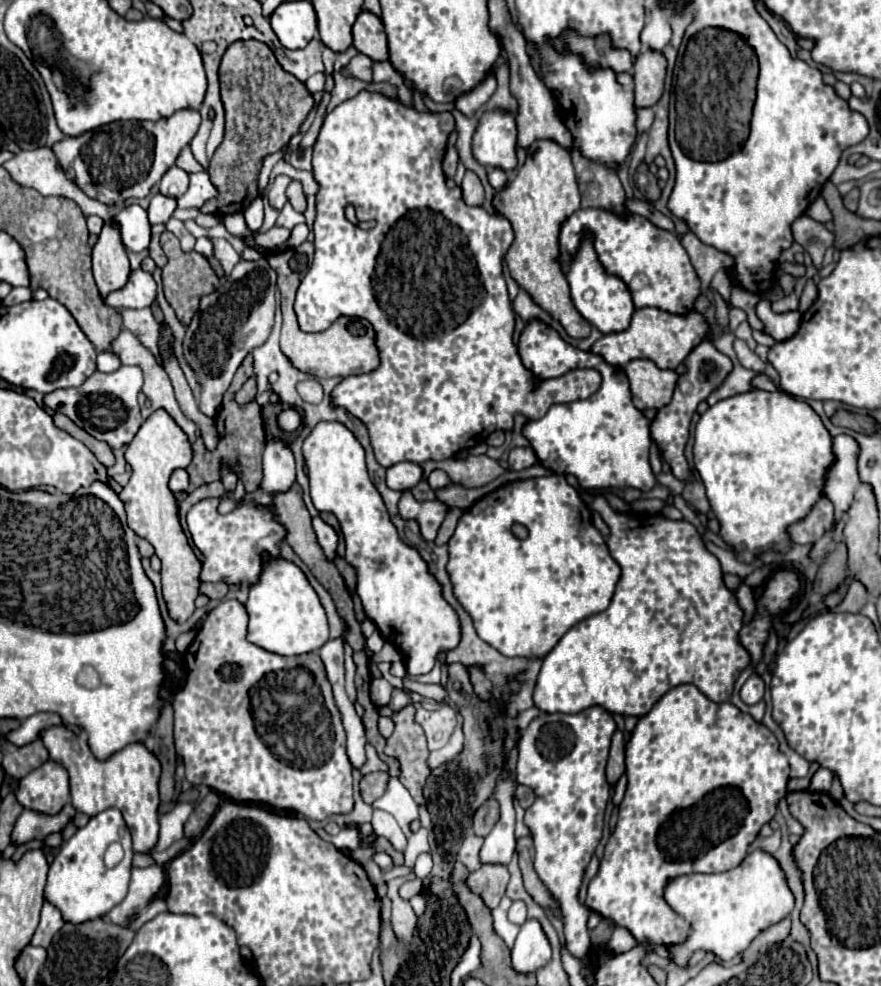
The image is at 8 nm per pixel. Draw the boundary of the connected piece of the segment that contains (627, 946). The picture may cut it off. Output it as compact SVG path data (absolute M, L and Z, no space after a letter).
M616 926L606 948L609 952L615 952L617 954L630 950L635 944L637 944L637 941L627 929Z

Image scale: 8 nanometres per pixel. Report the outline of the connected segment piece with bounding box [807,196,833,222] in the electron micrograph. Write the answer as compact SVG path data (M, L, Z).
M821 196L813 202L813 206L809 206L807 214L809 214L811 218L819 220L819 222L829 222L829 220L833 220L833 214L829 212L829 208L827 208L827 204L825 204L825 200L823 200Z

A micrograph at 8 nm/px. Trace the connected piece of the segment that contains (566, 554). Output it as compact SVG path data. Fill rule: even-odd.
M543 476L543 478L527 478L527 480L517 480L517 482L509 482L501 488L497 488L495 492L483 496L481 500L477 500L461 518L457 524L457 530L453 534L453 538L449 540L449 562L447 562L447 572L451 576L453 582L453 592L457 596L457 600L461 602L461 606L471 614L475 630L479 634L481 640L485 640L487 644L491 644L493 648L497 648L501 654L513 658L513 656L545 656L557 642L559 638L577 622L581 622L587 616L599 614L603 610L607 610L607 606L613 600L613 592L615 592L615 584L619 580L619 564L611 558L607 544L601 536L601 532L591 524L591 510L589 506L579 498L579 492L567 484L565 476ZM513 524L523 524L529 530L529 536L525 540L519 540L511 528Z

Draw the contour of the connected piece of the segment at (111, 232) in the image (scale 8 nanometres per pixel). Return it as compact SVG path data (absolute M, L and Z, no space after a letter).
M113 218L105 220L103 230L93 246L93 276L101 296L125 286L129 272L129 258L121 242L119 226Z

